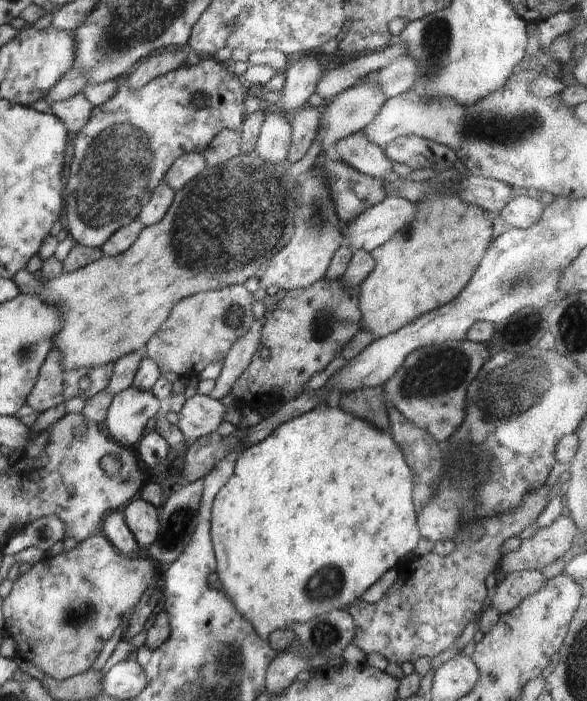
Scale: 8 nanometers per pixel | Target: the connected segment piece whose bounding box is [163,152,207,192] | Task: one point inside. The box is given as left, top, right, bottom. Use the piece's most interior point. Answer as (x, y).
(189, 166)

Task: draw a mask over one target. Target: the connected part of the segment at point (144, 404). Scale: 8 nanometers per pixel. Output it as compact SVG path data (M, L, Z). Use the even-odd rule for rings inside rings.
M131 385L114 395L103 428L114 441L133 448L133 445L136 445L145 436L148 431L147 422L156 416L159 408L160 402L151 390L138 390L137 387Z

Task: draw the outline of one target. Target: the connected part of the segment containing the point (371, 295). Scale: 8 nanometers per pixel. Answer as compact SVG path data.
M432 194L415 204L416 216L410 224L396 232L390 240L370 252L374 260L374 270L359 285L358 310L360 310L360 331L370 332L375 339L386 337L400 328L412 324L420 314L426 315L450 300L454 300L472 279L478 269L493 234L493 215L486 214L482 208L460 200L456 194Z

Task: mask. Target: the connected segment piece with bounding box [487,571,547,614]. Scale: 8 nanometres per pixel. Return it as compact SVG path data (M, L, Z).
M520 571L513 572L507 575L503 575L499 578L498 586L495 590L490 592L489 600L487 601L487 607L494 607L504 614L510 612L513 608L516 608L522 600L524 600L528 595L538 592L543 584L547 581L546 577L540 571Z

